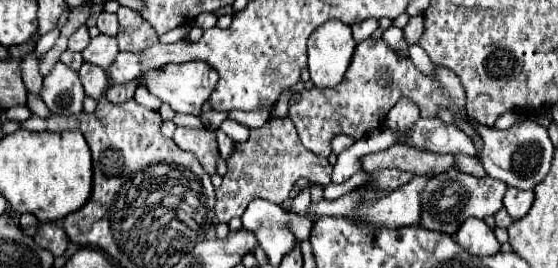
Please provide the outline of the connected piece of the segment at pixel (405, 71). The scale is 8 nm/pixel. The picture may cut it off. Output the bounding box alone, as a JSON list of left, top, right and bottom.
[288,39,466,157]

